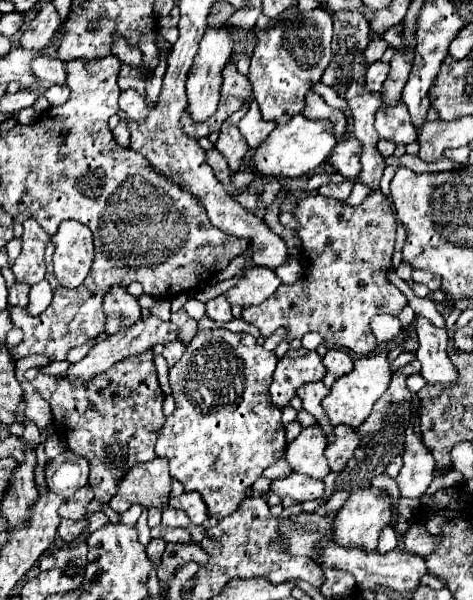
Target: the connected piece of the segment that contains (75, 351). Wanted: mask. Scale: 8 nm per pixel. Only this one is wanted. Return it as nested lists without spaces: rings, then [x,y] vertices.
[[[104,332],[99,336],[97,336],[96,338],[89,340],[87,343],[84,343],[83,345],[72,348],[68,352],[66,360],[69,362],[69,364],[79,362],[81,359],[83,359],[83,357],[85,357],[85,355],[87,355],[87,353],[93,346],[106,340],[108,337],[109,335]]]

